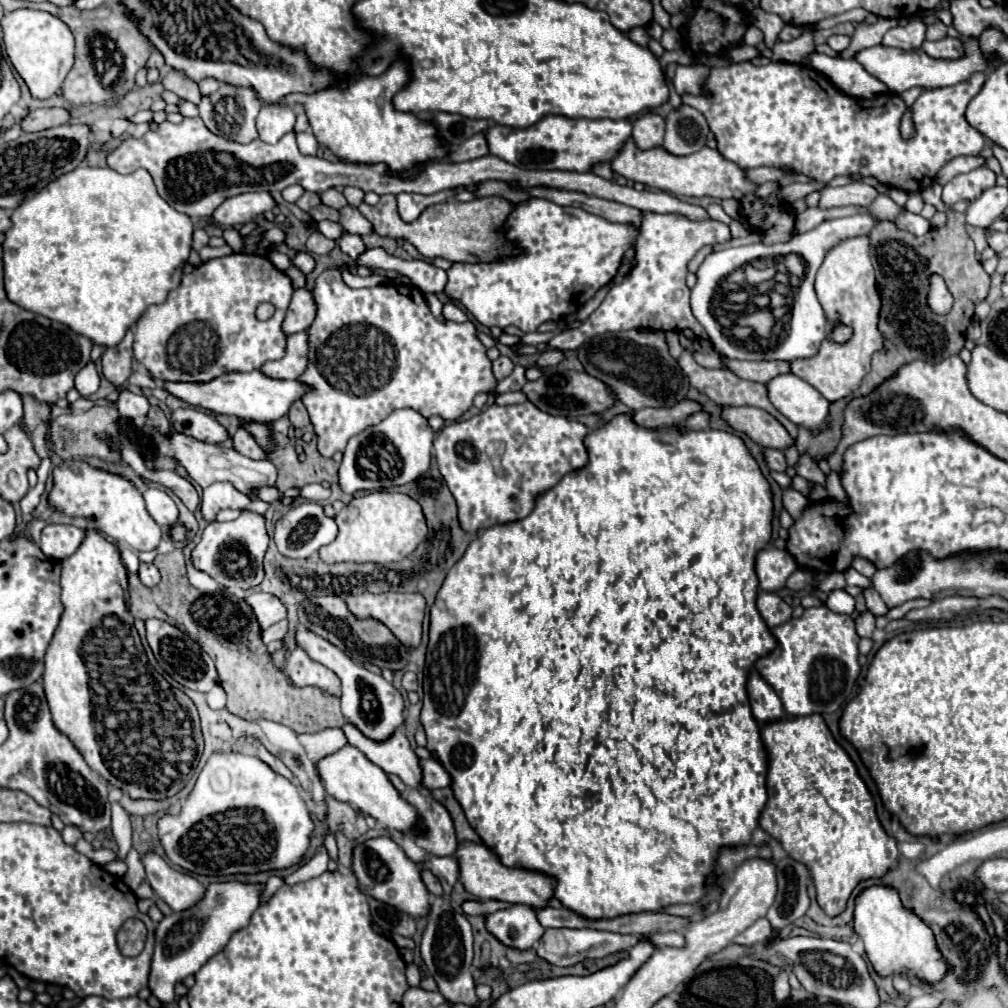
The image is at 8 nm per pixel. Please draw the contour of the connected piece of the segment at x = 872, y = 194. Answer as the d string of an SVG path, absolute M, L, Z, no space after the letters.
M850 183L844 187L828 187L822 191L820 209L832 209L832 207L842 207L842 205L856 205L856 207L866 207L876 199L876 189L864 183Z

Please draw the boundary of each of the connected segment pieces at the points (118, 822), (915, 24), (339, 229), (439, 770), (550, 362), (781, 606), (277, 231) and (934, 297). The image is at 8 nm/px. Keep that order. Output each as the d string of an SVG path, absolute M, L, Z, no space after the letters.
M112 803L112 833L118 843L118 859L124 859L132 847L132 827L128 813L118 803Z
M912 15L908 19L908 23L904 27L894 27L890 29L884 39L882 45L886 47L898 47L898 49L920 49L922 43L926 39L926 23L922 15Z
M320 221L318 229L330 239L340 239L346 233L346 229L340 223L334 223L334 221Z
M420 759L420 769L422 769L422 787L424 789L438 789L438 787L448 787L450 777L444 771L444 767L434 761L434 759Z
M546 349L546 351L542 351L540 353L540 359L538 359L538 367L554 367L554 365L558 365L560 361L564 361L566 359L566 355L564 355L564 351L552 351L552 349Z
M760 591L758 599L756 599L758 611L764 617L768 627L776 627L782 625L784 621L788 621L792 617L792 609L790 605L786 605L776 593L768 593L768 591Z
M274 225L274 227L266 229L260 239L274 239L274 247L278 247L278 245L286 243L286 231L284 231L282 227L276 227L276 225Z
M932 277L932 285L930 285L930 295L928 295L928 305L932 307L932 311L936 313L946 313L952 307L952 295L948 293L944 281L940 281L940 277Z

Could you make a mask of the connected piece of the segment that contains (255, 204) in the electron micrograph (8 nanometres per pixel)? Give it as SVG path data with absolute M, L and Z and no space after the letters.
M240 193L236 197L228 197L222 205L216 207L212 219L224 227L250 223L256 215L266 213L274 207L274 199L270 193Z

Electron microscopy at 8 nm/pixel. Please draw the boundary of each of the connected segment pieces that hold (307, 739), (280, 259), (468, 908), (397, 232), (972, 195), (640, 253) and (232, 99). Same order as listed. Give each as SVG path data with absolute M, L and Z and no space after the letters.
M324 729L316 735L298 735L298 741L304 745L310 763L316 763L320 757L334 753L348 743L342 729Z
M277 250L272 251L268 257L273 265L281 271L286 271L292 265L291 259Z
M468 899L464 901L464 913L466 915L490 915L498 909L506 909L514 903L506 903L506 901L494 901L494 899L488 899L488 901L474 901L474 899Z
M384 195L380 197L378 205L360 205L360 213L374 225L374 233L382 237L392 239L404 239L412 243L424 257L444 257L448 261L492 261L494 257L500 257L504 253L514 253L514 249L502 241L502 235L498 233L498 227L504 223L508 213L512 211L512 203L500 197L478 197L468 203L460 201L444 201L426 207L420 217L412 223L402 221L398 207L396 207L396 195Z
M978 167L970 173L956 175L950 183L946 183L942 191L942 201L950 207L962 199L974 201L976 197L980 197L984 189L992 187L994 183L996 183L996 175L988 167Z
M642 211L642 229L638 235L638 243L636 243L636 261L638 265L632 267L632 271L628 273L628 277L612 287L608 291L608 295L604 297L602 305L576 329L568 329L560 335L556 335L548 345L556 347L556 349L578 349L586 337L592 339L596 335L602 333L614 333L614 331L628 331L628 329L658 329L658 331L682 331L684 327L694 329L694 333L698 337L704 337L704 329L700 329L700 323L692 317L690 311L690 289L686 287L686 265L688 261L698 253L698 249L702 249L702 245L714 245L714 243L726 243L730 241L730 231L728 225L714 221L714 219L702 219L702 221L694 221L688 219L684 215L678 213L652 213L652 211Z
M222 83L220 89L214 95L202 97L202 101L198 105L198 111L200 111L200 119L204 121L204 125L212 133L246 145L246 143L252 143L258 137L256 117L260 113L260 107L262 107L262 103L256 101L256 95L252 93L252 89L236 89L232 85L224 85Z

